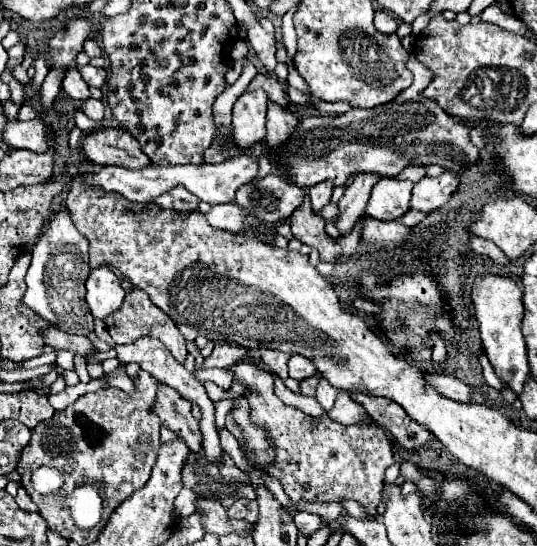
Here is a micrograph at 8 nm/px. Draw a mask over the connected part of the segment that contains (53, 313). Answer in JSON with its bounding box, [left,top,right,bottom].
[24,206,94,336]

